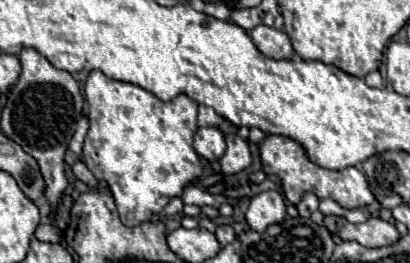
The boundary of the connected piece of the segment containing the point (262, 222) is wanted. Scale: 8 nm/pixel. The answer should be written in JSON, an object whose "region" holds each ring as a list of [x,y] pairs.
{"region":[[[271,189],[271,191],[263,191],[255,197],[251,197],[245,219],[251,225],[251,229],[261,233],[269,225],[281,223],[285,219],[285,215],[287,215],[285,213],[285,197],[277,189]]]}

